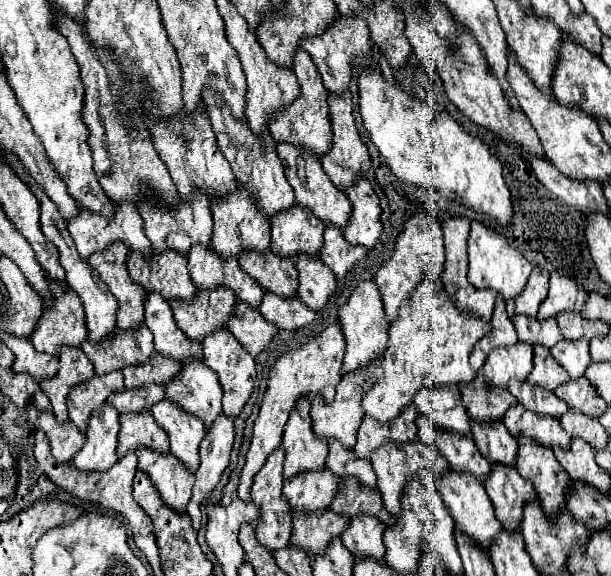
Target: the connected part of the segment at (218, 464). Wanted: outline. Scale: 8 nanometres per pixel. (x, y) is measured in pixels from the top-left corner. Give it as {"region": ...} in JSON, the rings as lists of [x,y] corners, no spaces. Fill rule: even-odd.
{"region":[[[220,413],[200,443],[200,467],[194,473],[196,483],[192,487],[192,497],[186,507],[188,515],[192,517],[194,529],[200,529],[202,501],[208,499],[210,491],[220,481],[222,471],[228,467],[232,443],[234,443],[234,419]]]}

